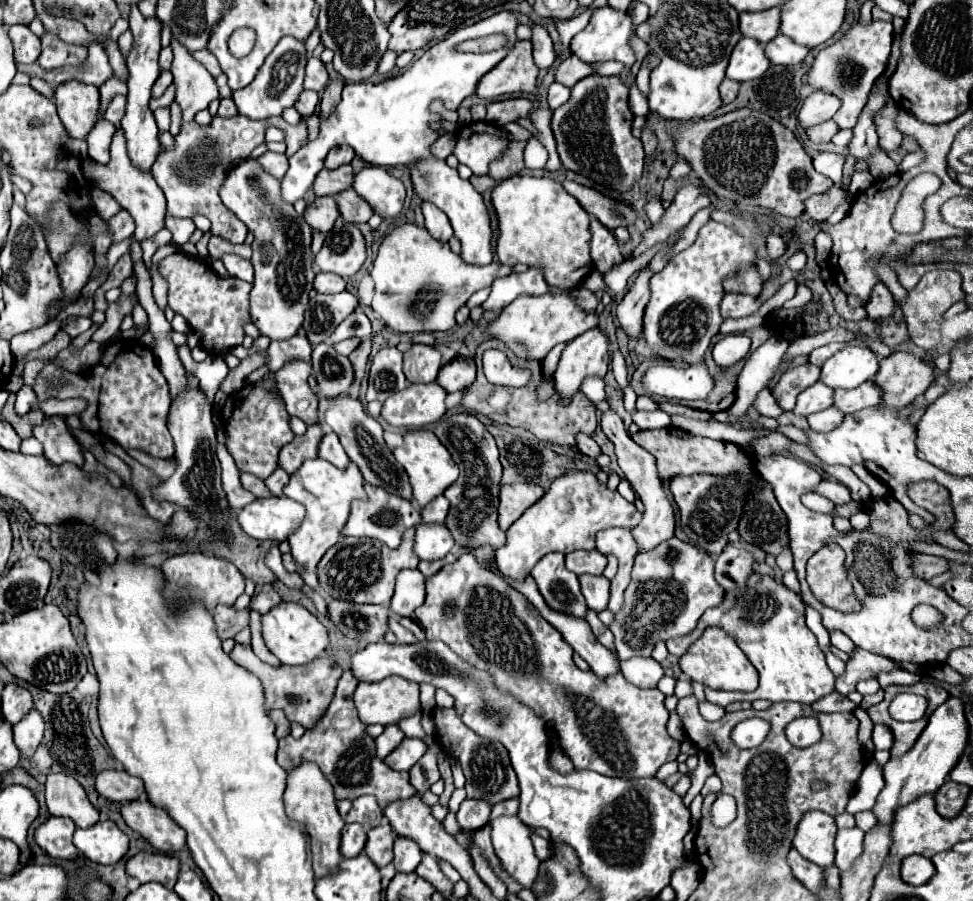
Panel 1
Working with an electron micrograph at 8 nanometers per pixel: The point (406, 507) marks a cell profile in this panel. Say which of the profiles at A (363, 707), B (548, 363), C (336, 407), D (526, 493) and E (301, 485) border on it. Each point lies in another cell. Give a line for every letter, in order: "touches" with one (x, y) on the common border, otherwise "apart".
A: apart
B: apart
C: touches (388, 491)
D: apart
E: touches (351, 504)

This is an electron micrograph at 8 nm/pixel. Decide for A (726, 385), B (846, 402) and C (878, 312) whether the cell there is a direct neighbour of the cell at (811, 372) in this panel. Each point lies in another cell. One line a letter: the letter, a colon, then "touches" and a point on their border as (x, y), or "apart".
A: apart
B: apart
C: apart

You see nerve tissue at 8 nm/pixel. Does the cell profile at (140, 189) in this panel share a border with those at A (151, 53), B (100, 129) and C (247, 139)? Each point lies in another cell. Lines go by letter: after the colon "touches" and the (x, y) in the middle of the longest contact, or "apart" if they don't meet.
A: touches (129, 154)
B: touches (108, 152)
C: touches (162, 191)

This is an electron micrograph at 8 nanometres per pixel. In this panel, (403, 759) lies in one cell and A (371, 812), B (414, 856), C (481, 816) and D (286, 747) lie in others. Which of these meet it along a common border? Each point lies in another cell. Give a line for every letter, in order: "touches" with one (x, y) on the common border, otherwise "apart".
A: apart
B: apart
C: apart
D: touches (391, 767)

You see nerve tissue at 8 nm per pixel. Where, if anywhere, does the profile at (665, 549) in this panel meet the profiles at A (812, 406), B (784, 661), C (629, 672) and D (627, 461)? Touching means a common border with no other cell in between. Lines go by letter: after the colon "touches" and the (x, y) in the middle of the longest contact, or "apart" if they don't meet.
A: apart
B: touches (697, 622)
C: touches (635, 656)
D: touches (656, 545)

